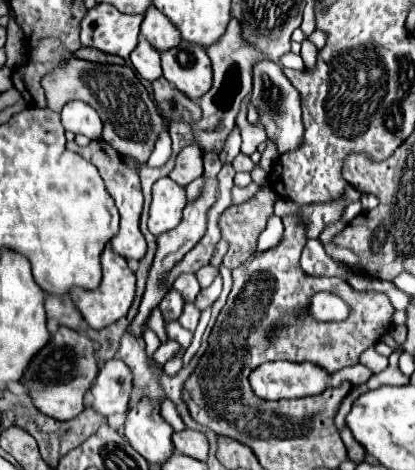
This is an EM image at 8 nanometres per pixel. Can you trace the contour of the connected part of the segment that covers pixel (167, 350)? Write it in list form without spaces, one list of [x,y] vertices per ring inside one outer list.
[[[168,339],[168,341],[164,341],[164,343],[160,343],[160,347],[154,351],[154,361],[156,363],[160,363],[160,365],[164,365],[176,351],[180,349],[180,345],[176,343],[176,341],[172,341],[172,339]]]

